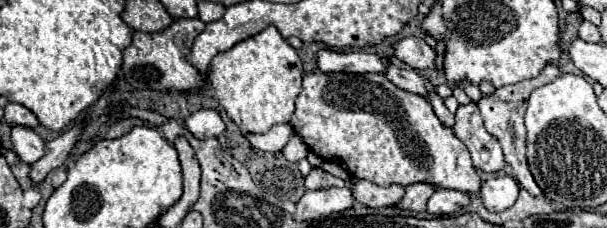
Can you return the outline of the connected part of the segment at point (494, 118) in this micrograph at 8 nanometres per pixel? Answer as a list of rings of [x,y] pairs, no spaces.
[[[549,64],[541,70],[541,74],[537,78],[531,78],[531,80],[521,80],[517,84],[511,84],[511,86],[503,86],[503,88],[497,88],[491,96],[483,96],[481,102],[479,102],[479,110],[481,110],[481,116],[485,120],[485,128],[489,134],[493,134],[501,148],[503,148],[503,154],[505,154],[505,162],[513,168],[513,176],[517,180],[517,184],[527,190],[529,194],[533,196],[543,196],[543,192],[539,190],[539,186],[535,184],[529,168],[527,168],[527,158],[525,158],[525,124],[523,124],[523,116],[525,116],[525,110],[527,110],[527,100],[529,100],[529,94],[543,86],[543,84],[549,84],[551,80],[555,80],[559,76],[559,68],[555,64]]]

